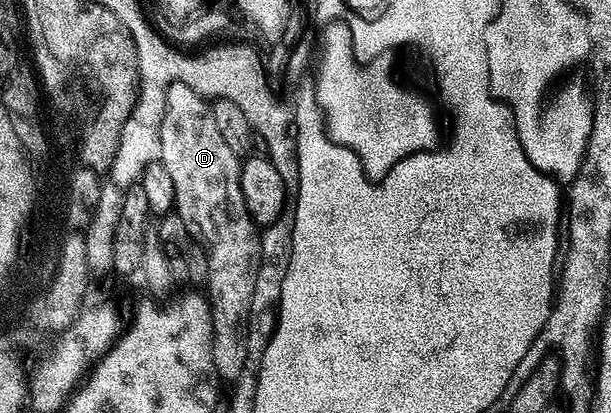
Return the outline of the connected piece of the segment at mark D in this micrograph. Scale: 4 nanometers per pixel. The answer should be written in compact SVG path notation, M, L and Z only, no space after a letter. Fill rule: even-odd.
M173 82L167 88L167 103L163 119L158 124L161 144L159 161L163 163L165 172L173 176L173 192L175 193L174 213L179 214L187 225L192 236L202 243L208 256L208 278L205 285L205 297L211 303L213 316L213 364L216 371L228 370L231 376L238 375L245 368L247 356L247 312L251 308L253 284L257 280L261 261L261 234L257 225L246 210L245 198L242 196L240 155L232 152L225 140L217 132L217 124L213 124L211 106L208 99L201 97L189 84Z

